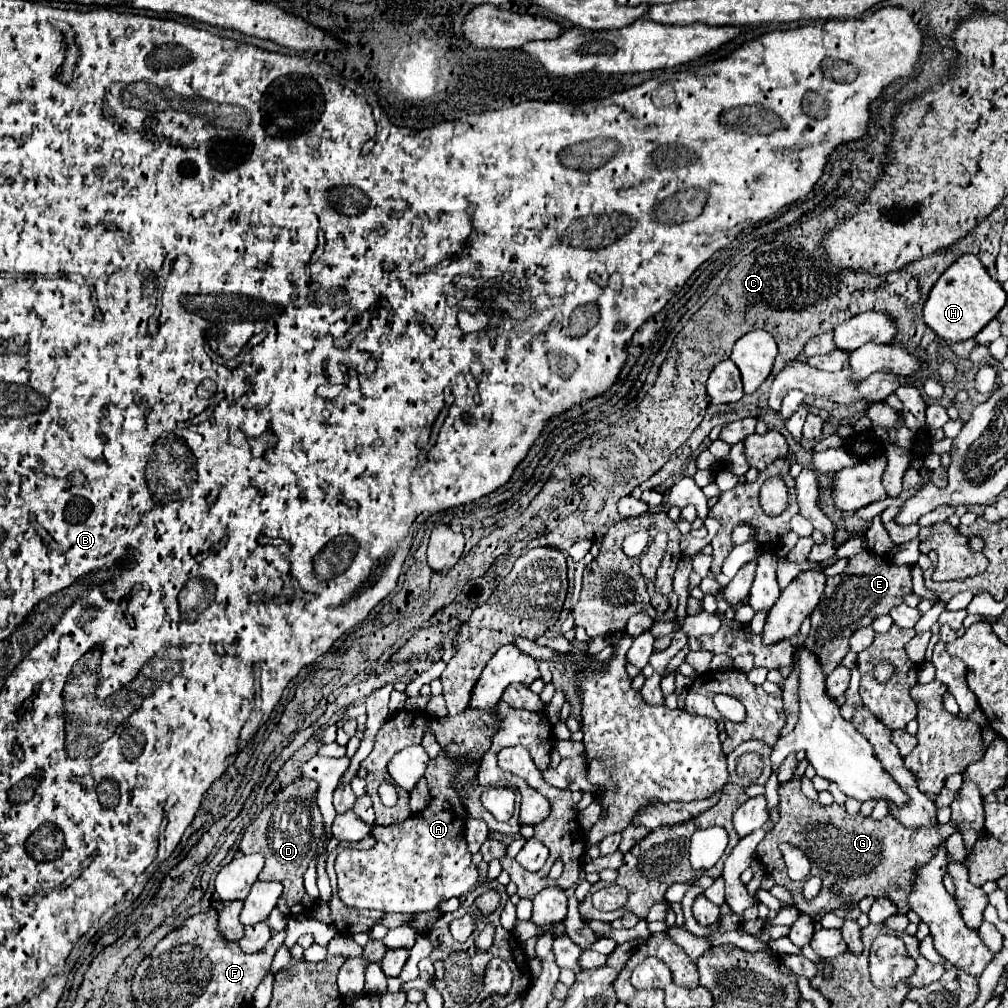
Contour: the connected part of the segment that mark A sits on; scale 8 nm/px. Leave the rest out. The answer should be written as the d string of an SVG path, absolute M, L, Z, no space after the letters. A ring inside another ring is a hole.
M441 749L438 757L428 763L428 769L424 775L430 787L430 801L426 809L408 817L402 823L394 823L388 827L372 825L370 833L376 839L376 845L372 849L360 851L360 849L346 847L338 853L334 869L338 875L338 897L344 905L356 907L356 909L378 909L382 913L420 913L420 911L432 911L442 901L450 897L460 897L470 891L470 883L478 881L478 871L472 865L472 853L466 843L468 811L462 803L458 789L454 787L456 783L454 778L461 765L474 767L474 761L466 763L459 758L452 762Z

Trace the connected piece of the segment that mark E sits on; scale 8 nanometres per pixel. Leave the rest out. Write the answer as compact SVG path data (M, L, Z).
M872 551L850 557L848 567L840 575L828 577L822 599L810 615L812 629L806 637L806 647L820 657L826 673L830 673L850 651L850 635L860 627L868 627L876 617L888 615L892 607L902 603L906 593L912 593L908 565L894 565L888 559L876 557Z

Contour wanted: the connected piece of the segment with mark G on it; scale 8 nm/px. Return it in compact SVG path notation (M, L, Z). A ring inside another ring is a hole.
M792 781L784 789L782 799L782 815L778 827L774 827L770 835L762 839L762 843L758 845L758 857L764 863L766 873L770 873L776 883L788 887L794 897L794 906L806 915L830 913L840 905L840 901L830 893L832 883L840 885L842 899L860 901L866 895L888 897L898 905L900 913L910 911L906 899L910 893L914 869L926 863L934 855L934 849L942 843L942 839L948 839L948 835L956 831L954 823L940 825L938 829L908 829L900 825L892 815L886 815L882 821L874 821L872 817L864 817L862 813L850 817L846 813L846 807L842 805L834 803L830 807L822 807L818 801L806 799L800 791L800 781ZM782 843L794 843L794 847L802 847L812 863L810 875L822 877L822 891L814 899L806 901L802 895L803 885L788 877L786 863L780 853Z

